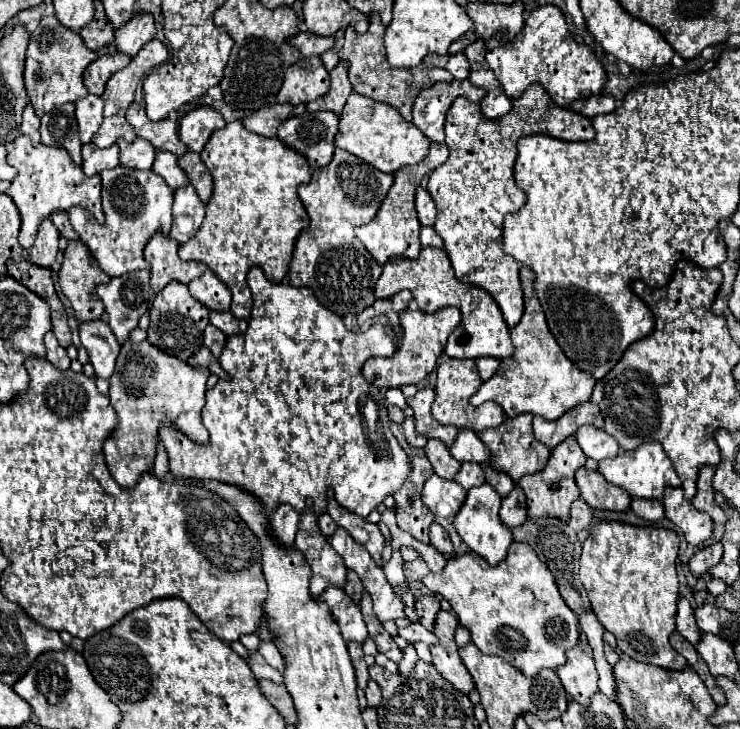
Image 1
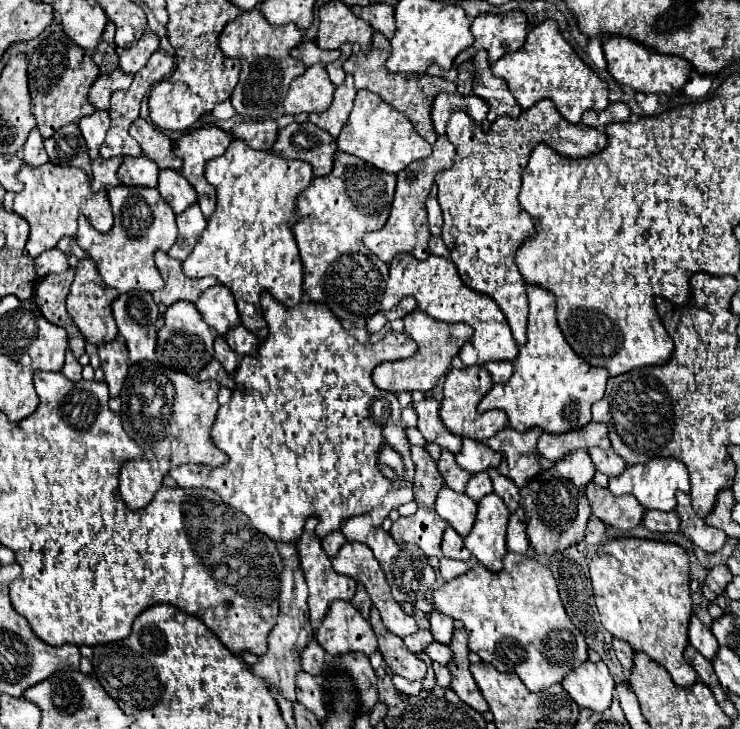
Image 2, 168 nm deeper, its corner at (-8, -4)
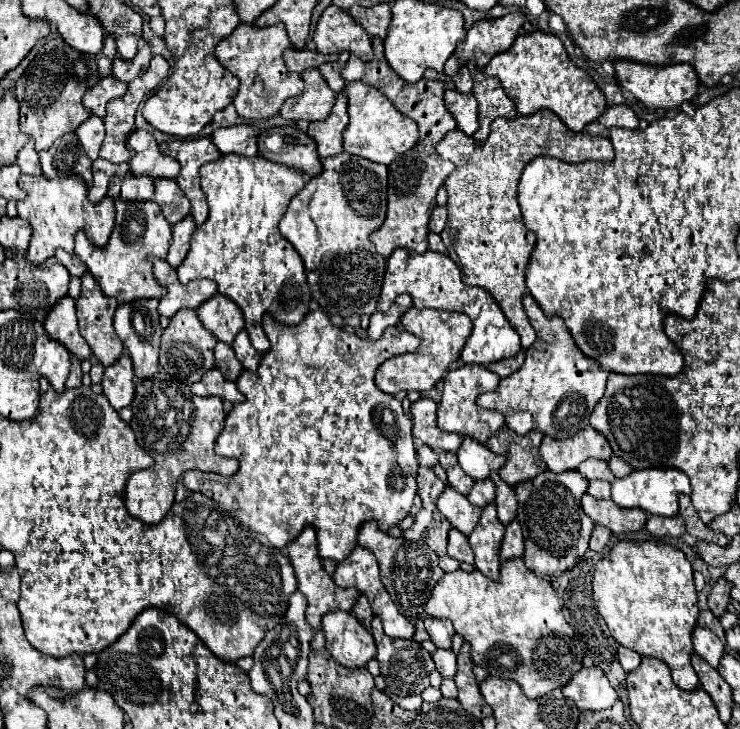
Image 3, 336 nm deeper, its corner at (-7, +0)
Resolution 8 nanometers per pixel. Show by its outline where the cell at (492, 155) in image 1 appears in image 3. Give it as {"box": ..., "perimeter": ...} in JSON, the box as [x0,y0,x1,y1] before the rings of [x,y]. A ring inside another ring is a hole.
{"box":[435,110,613,348],"perimeter":[[[543,110],[527,118],[495,118],[491,134],[483,144],[477,144],[461,130],[451,130],[435,146],[445,160],[455,164],[455,172],[445,182],[449,192],[449,220],[441,232],[449,258],[461,268],[465,284],[481,286],[491,292],[511,326],[519,332],[521,346],[529,348],[535,340],[535,332],[523,310],[521,298],[527,290],[525,274],[535,246],[535,236],[523,226],[519,216],[517,184],[523,168],[537,156],[551,156],[563,162],[607,162],[613,160],[613,144],[605,136],[569,132],[553,112]]]}

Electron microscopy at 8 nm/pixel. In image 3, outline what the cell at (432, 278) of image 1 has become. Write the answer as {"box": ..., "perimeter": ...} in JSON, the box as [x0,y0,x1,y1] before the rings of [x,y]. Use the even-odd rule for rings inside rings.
{"box":[379,248,521,364],"perimeter":[[[397,248],[389,260],[387,260],[387,270],[385,270],[385,280],[379,296],[379,312],[387,312],[389,306],[395,302],[399,294],[409,294],[413,298],[415,308],[433,308],[433,310],[449,310],[449,312],[461,312],[467,314],[473,322],[473,330],[469,340],[465,342],[465,348],[461,352],[461,360],[465,364],[491,364],[509,356],[515,356],[521,350],[519,344],[519,334],[517,330],[509,324],[505,318],[503,310],[495,302],[495,298],[479,288],[479,286],[467,286],[461,280],[457,264],[439,252],[427,250],[425,254],[409,252]]]}

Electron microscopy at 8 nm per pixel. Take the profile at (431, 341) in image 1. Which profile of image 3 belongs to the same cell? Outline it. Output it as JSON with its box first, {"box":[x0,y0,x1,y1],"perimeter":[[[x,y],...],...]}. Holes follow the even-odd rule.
{"box":[375,308,473,396],"perimeter":[[[409,308],[409,312],[405,312],[401,316],[401,324],[407,332],[413,332],[415,336],[419,336],[421,344],[413,354],[393,356],[393,358],[385,360],[377,368],[375,384],[381,392],[391,394],[391,396],[395,396],[401,390],[427,392],[445,376],[449,364],[459,360],[459,352],[465,346],[465,340],[469,338],[473,324],[465,314],[433,312],[433,310],[417,310],[417,308]]]}

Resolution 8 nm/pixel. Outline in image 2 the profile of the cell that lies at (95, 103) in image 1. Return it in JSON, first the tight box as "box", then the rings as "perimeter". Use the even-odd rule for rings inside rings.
{"box":[78,110,110,158],"perimeter":[[[96,110],[94,114],[90,116],[84,116],[80,122],[78,122],[80,130],[82,130],[82,136],[86,140],[86,146],[88,146],[88,154],[92,158],[98,156],[98,150],[106,138],[106,132],[110,128],[110,116],[106,110]]]}

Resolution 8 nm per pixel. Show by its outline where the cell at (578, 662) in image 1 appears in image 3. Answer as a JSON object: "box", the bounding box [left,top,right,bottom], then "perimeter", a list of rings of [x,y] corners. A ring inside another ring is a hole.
{"box":[563,666,617,712],"perimeter":[[[597,666],[581,668],[573,676],[573,680],[563,688],[563,696],[573,700],[581,712],[605,710],[611,708],[617,700],[613,686],[605,678],[603,670]]]}

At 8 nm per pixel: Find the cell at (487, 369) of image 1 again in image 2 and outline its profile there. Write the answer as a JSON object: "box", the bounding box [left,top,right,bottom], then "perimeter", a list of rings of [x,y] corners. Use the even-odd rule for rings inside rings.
{"box":[486,362,514,384],"perimeter":[[[488,362],[488,364],[486,364],[486,370],[490,372],[494,384],[506,382],[506,380],[512,376],[512,372],[514,372],[512,362]]]}

